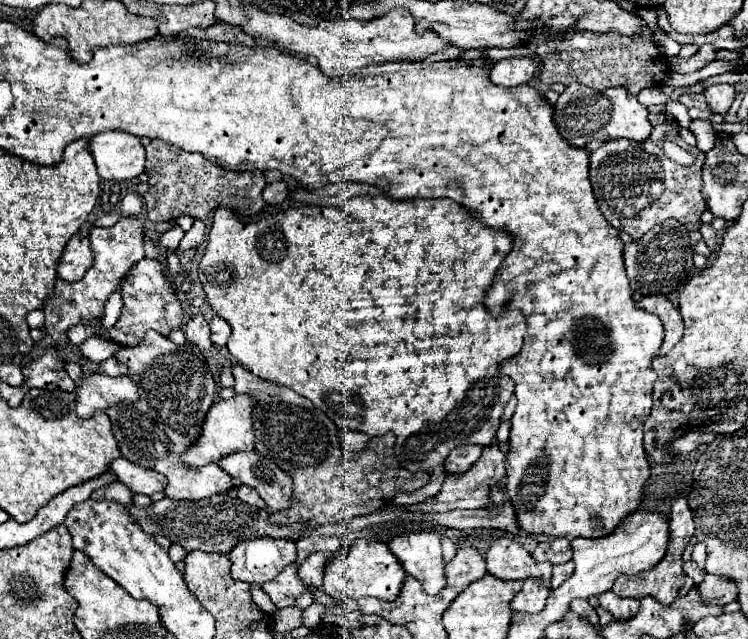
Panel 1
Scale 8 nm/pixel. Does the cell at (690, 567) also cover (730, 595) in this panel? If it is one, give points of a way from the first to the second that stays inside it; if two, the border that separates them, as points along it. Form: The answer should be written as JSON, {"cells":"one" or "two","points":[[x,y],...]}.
{"cells":"two","points":[[697,586],[704,580],[704,577],[707,574]]}

